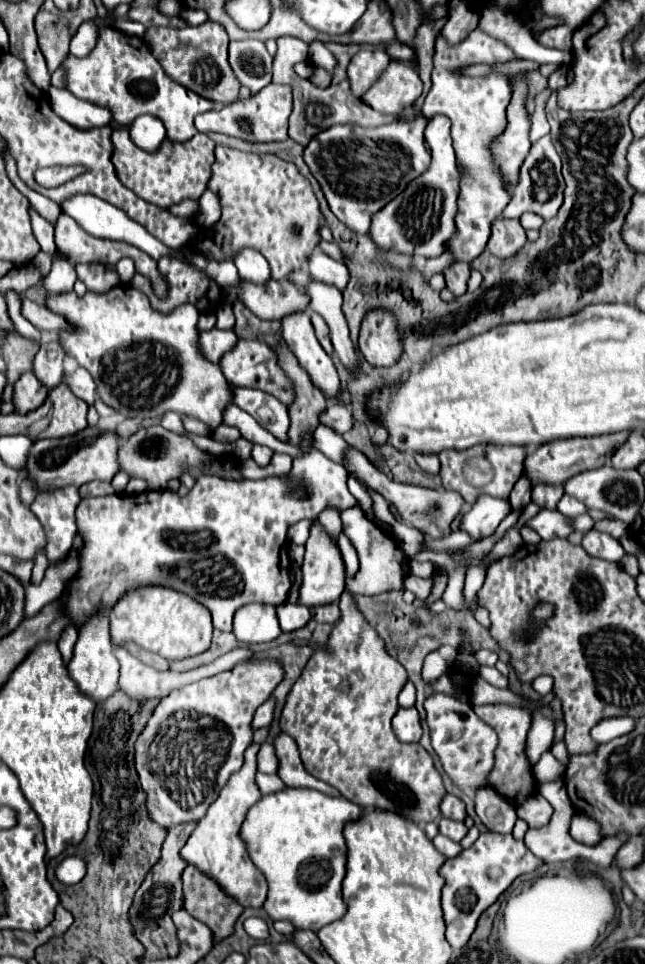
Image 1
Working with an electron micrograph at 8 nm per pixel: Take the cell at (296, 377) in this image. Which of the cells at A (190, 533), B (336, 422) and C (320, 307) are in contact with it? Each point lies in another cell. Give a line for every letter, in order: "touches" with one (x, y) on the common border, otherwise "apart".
A: touches (303, 437)
B: touches (322, 411)
C: apart

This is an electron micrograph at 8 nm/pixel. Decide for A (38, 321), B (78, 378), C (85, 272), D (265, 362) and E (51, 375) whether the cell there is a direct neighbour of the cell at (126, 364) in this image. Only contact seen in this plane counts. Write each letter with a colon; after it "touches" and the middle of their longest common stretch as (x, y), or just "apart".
A: touches (58, 315)
B: touches (92, 377)
C: touches (103, 292)
D: touches (223, 375)
E: touches (60, 345)

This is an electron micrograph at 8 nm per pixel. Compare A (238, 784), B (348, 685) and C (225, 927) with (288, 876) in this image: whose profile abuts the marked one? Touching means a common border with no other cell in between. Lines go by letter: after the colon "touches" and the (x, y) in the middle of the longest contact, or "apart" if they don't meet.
A: touches (249, 855)
B: touches (351, 800)
C: apart

